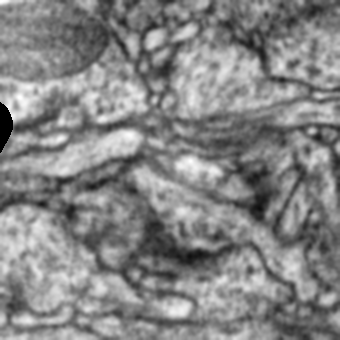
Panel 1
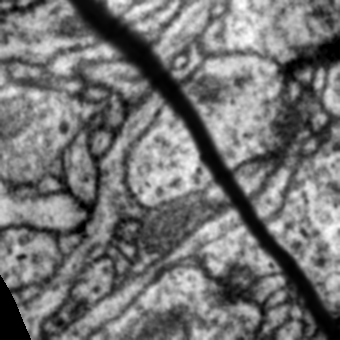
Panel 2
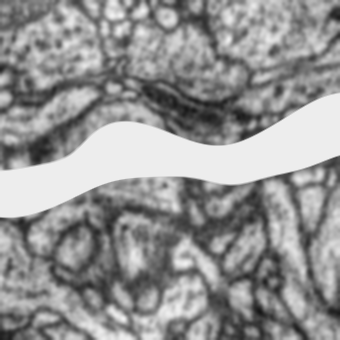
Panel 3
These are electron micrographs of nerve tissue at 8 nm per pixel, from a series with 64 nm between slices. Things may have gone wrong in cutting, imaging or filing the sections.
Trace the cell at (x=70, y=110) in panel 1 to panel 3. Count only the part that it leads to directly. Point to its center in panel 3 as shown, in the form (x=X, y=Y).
(x=2, y=79)

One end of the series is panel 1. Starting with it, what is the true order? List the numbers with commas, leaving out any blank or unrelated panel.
1, 3, 2

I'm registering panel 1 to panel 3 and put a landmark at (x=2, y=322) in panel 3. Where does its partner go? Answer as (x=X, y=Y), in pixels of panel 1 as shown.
(x=46, y=317)

